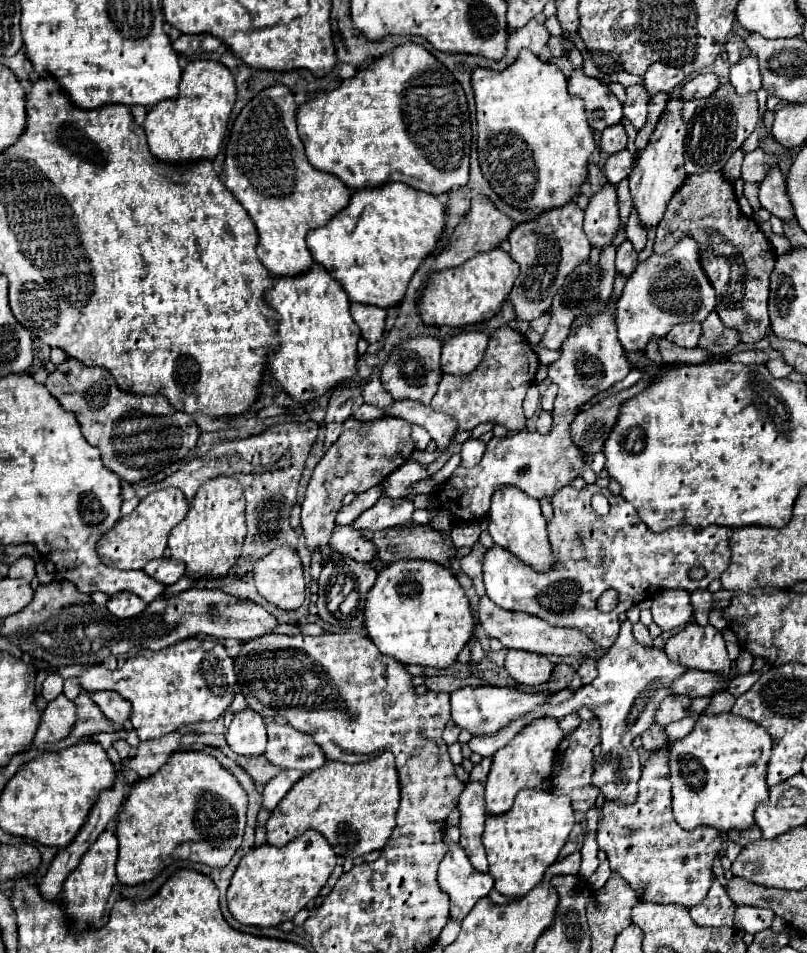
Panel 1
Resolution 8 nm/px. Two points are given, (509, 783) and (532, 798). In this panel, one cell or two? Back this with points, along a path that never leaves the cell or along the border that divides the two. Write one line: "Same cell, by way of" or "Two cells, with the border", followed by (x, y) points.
Two cells, with the border (486, 814), (497, 816), (502, 815), (503, 813), (507, 813), (507, 811), (510, 811), (513, 808), (515, 797), (521, 789), (541, 788)

